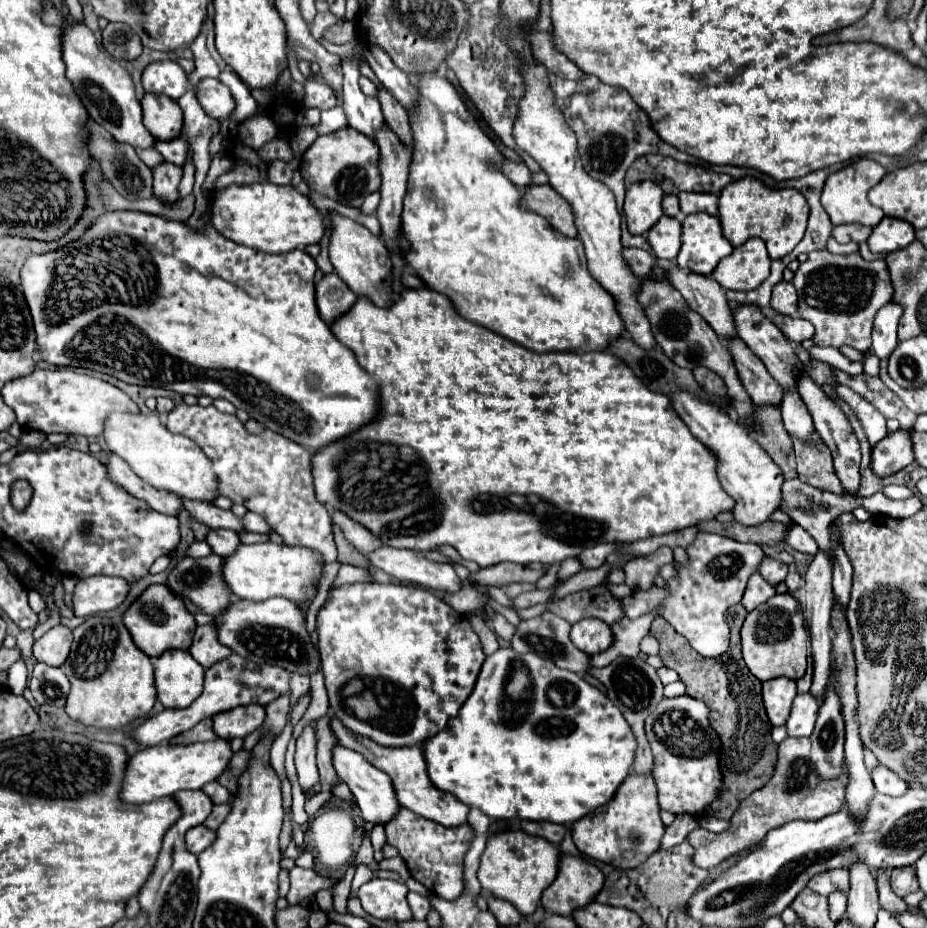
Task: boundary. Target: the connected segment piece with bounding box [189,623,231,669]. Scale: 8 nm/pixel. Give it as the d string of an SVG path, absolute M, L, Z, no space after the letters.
M207 623L207 625L197 627L195 639L193 639L193 645L191 645L189 653L195 657L197 663L201 663L205 669L209 669L209 667L215 665L217 661L229 657L229 655L231 655L231 649L225 647L225 645L221 645L221 643L217 641L213 623Z

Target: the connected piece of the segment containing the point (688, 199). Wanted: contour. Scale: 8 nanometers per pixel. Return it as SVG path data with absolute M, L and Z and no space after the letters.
M679 193L679 203L685 215L697 211L717 215L717 195L711 193Z

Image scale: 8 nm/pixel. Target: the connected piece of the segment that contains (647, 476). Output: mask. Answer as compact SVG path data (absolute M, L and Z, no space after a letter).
M429 287L403 289L399 293L399 299L389 307L375 307L369 299L357 299L347 313L335 319L331 331L357 355L361 367L377 379L381 403L379 415L371 423L367 423L367 427L361 427L359 431L347 435L347 439L339 439L331 447L323 447L323 451L313 453L311 471L315 479L315 493L319 503L323 503L327 509L343 511L349 519L361 523L377 539L381 539L383 545L413 549L421 553L435 551L441 545L451 545L453 549L457 549L461 559L475 561L483 569L503 561L521 565L537 561L553 565L561 563L563 559L577 557L583 549L597 543L631 543L653 535L665 535L699 521L713 519L719 511L731 511L733 507L733 499L723 491L717 479L715 457L689 433L687 425L679 419L675 409L671 409L669 397L649 391L633 375L633 371L611 353L535 353L481 325L463 319L445 295L439 295Z

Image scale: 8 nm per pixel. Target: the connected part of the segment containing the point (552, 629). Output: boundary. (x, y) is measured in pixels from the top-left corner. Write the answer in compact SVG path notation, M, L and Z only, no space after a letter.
M543 613L535 619L523 619L515 625L515 635L511 637L511 647L519 653L535 653L543 659L553 661L557 667L573 671L583 675L589 669L589 655L585 655L583 651L579 651L571 639L569 639L569 629L571 625L565 619L555 617L553 613Z

